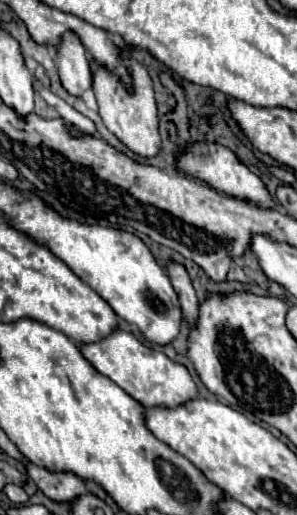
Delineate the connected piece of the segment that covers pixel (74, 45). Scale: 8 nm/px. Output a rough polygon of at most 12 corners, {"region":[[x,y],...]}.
{"region":[[74,33],[58,49],[64,89],[82,97],[92,89],[92,63]]}

